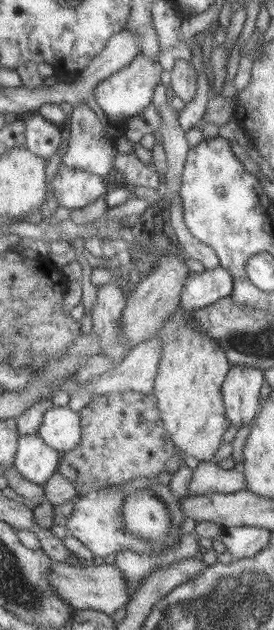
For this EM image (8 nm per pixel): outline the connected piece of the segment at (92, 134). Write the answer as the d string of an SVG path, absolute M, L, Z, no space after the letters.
M86 104L73 107L70 115L68 150L64 154L60 166L88 171L103 179L115 168L115 158L123 148L116 148L114 141L106 139L106 131L98 115Z

